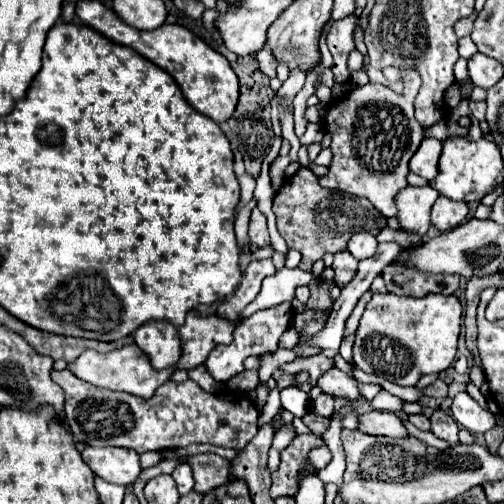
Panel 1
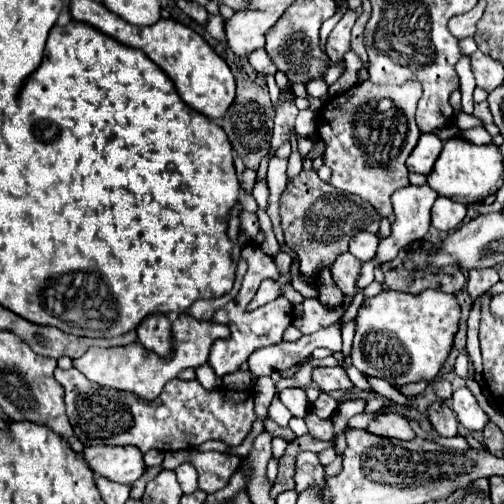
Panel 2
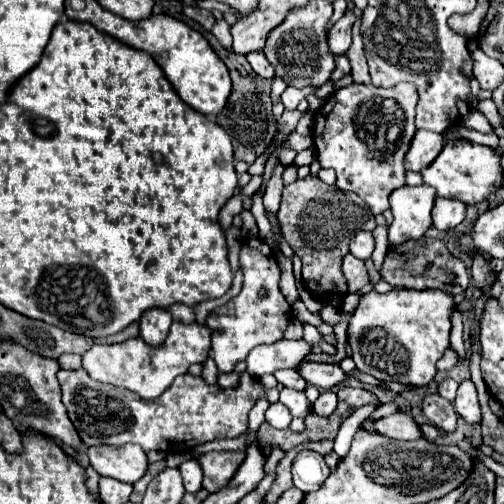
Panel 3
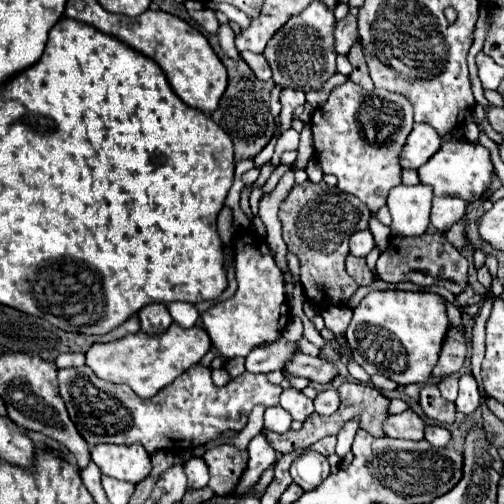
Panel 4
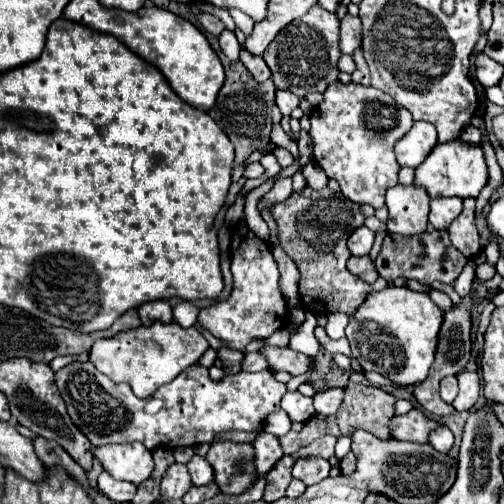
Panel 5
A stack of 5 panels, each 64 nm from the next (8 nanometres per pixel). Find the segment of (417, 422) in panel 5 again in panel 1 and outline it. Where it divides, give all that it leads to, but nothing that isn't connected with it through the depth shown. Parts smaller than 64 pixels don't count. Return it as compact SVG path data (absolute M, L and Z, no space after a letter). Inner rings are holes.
M366 412L358 418L358 430L364 434L374 436L390 436L390 438L406 438L408 432L402 424L402 420L392 412Z

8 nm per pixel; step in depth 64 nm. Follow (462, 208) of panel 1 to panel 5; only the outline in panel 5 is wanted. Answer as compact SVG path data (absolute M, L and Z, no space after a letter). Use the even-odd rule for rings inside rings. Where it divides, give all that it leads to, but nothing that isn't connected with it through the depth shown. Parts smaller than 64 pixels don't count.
M436 198L430 202L430 224L436 230L446 230L460 212L462 212L460 198Z

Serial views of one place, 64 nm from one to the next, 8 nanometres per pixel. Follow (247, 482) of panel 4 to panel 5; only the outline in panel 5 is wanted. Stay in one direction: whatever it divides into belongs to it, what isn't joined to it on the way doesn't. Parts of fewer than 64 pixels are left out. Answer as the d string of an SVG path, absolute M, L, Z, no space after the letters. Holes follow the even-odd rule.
M262 432L252 440L252 446L256 448L256 476L268 474L272 466L282 458L282 448L276 436Z

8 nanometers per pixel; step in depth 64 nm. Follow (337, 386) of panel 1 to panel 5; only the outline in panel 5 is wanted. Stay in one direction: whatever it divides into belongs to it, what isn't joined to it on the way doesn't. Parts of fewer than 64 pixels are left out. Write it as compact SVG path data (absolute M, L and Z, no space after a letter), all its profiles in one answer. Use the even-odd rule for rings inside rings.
M266 346L260 350L268 360L272 370L286 370L292 376L300 376L306 374L312 368L312 358L308 358L306 354L294 352L292 348L272 348Z

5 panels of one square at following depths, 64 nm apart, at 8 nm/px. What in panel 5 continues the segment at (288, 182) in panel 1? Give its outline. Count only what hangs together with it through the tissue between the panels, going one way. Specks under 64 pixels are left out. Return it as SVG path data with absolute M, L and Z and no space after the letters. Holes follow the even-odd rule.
M306 186L302 192L294 192L288 200L276 204L272 208L272 216L278 224L278 238L282 248L300 268L300 294L304 308L316 314L330 314L340 310L352 316L352 312L364 302L370 292L370 286L364 280L352 276L346 268L346 262L350 258L346 240L356 228L364 226L366 220L360 204L348 200L340 192L332 192L328 186L320 190ZM300 234L316 234L316 248Z

